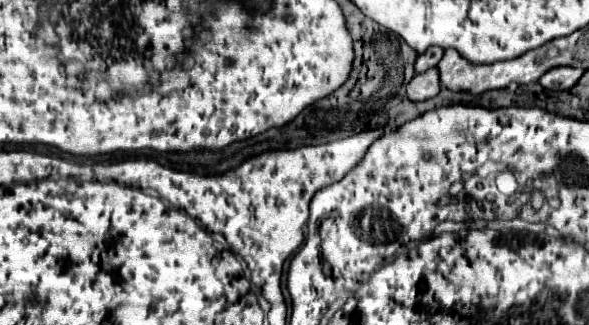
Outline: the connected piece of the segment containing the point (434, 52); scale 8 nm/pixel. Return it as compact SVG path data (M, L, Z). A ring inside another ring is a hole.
M429 47L423 55L419 55L419 57L417 57L417 63L415 63L417 73L427 71L429 67L435 67L435 65L441 61L443 53L445 53L445 49L441 49L441 47Z

